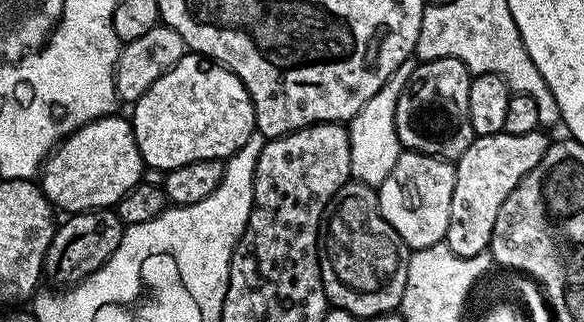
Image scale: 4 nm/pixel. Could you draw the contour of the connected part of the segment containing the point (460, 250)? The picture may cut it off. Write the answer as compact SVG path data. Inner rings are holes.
M540 129L533 133L510 135L503 130L495 135L476 135L475 140L461 153L455 163L453 205L449 209L449 229L446 244L461 257L473 257L488 250L493 237L493 225L497 225L497 213L505 205L505 197L517 189L517 185L545 157L549 146L548 132Z

